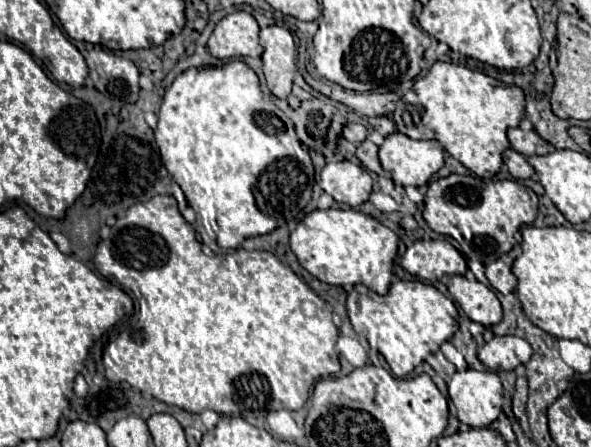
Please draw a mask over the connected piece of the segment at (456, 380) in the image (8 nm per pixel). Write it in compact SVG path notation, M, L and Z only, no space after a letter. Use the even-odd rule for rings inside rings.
M467 368L455 372L447 384L448 397L457 408L457 416L471 428L485 428L497 420L503 404L503 386L495 372L477 372Z

